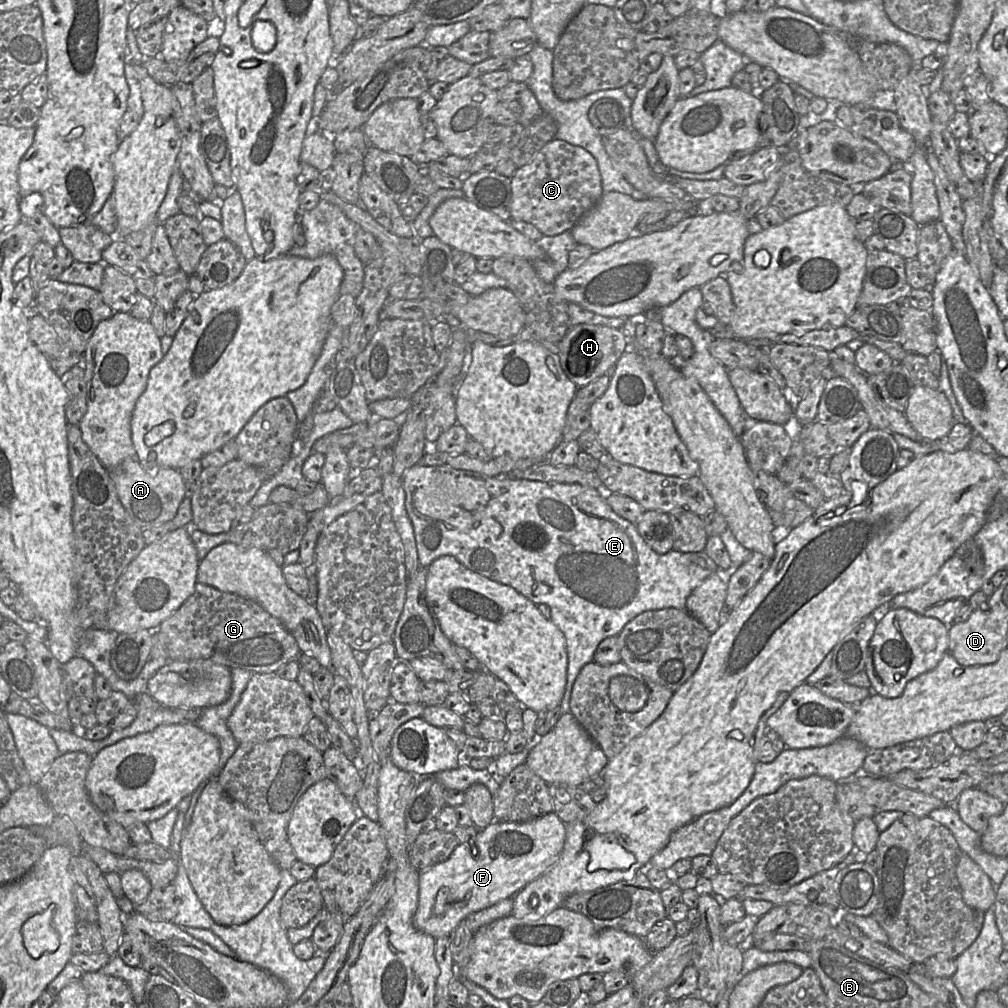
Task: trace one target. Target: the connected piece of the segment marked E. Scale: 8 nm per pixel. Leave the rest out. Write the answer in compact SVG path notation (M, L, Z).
M420 463L407 469L401 479L405 491L405 507L413 525L418 561L421 567L427 568L440 556L451 555L471 571L514 588L534 604L543 603L550 607L550 620L562 633L567 653L567 681L560 704L561 715L570 712L570 698L574 682L583 666L593 661L594 653L602 640L610 636L617 636L629 621L645 611L664 608L686 609L685 600L681 605L680 591L689 582L696 583L694 590L708 576L719 570L719 567L707 555L705 550L701 552L680 552L672 549L665 554L658 554L653 551L639 534L636 525L620 517L611 509L605 500L603 490L579 484L489 477L476 472L457 470L449 466L427 466Z

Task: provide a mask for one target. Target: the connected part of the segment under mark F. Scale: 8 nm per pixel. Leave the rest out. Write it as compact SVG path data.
M550 812L527 822L495 820L476 837L458 844L450 857L419 873L418 906L413 925L435 939L450 935L471 913L513 897L559 859L566 839L566 824Z

